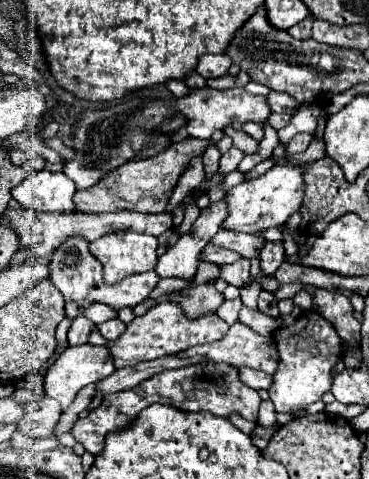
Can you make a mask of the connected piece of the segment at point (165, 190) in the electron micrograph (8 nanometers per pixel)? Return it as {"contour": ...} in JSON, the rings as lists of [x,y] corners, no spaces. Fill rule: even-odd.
{"contour":[[[185,138],[181,142],[171,144],[167,150],[141,160],[131,160],[117,170],[109,172],[99,184],[91,190],[77,190],[75,192],[75,210],[77,212],[119,212],[119,210],[137,210],[137,212],[151,212],[159,214],[167,208],[171,194],[179,182],[179,178],[187,172],[193,158],[203,156],[205,150],[211,146],[209,140],[199,138]]]}

